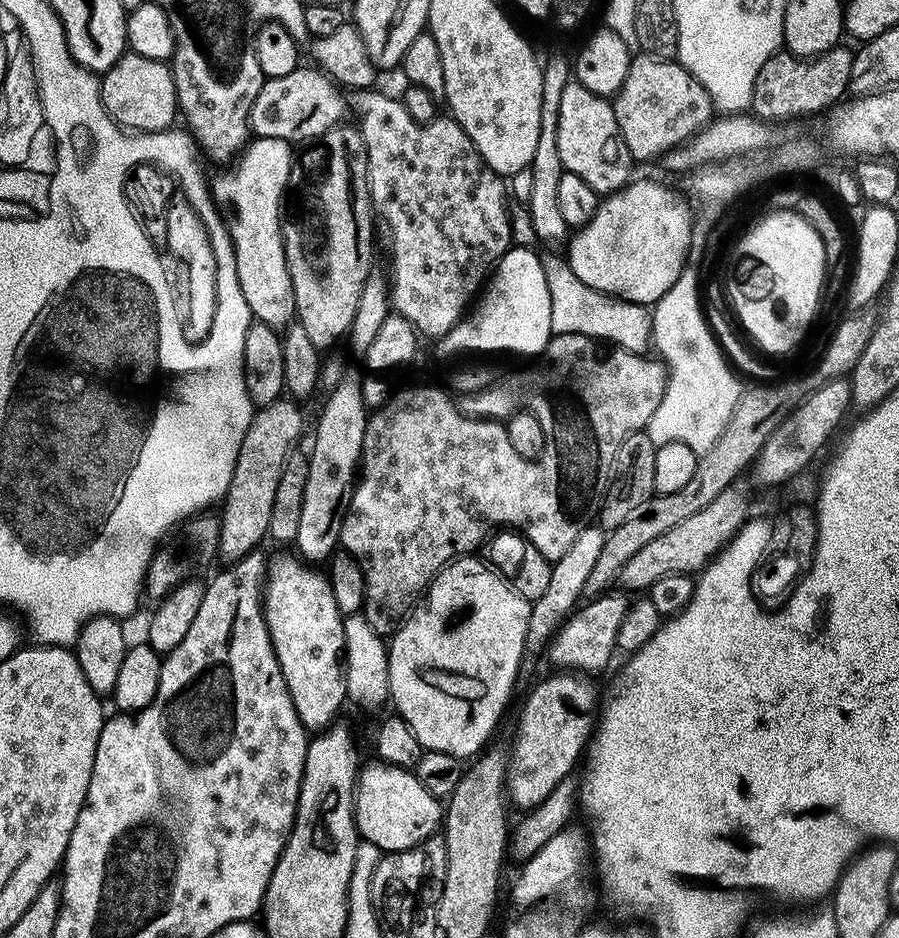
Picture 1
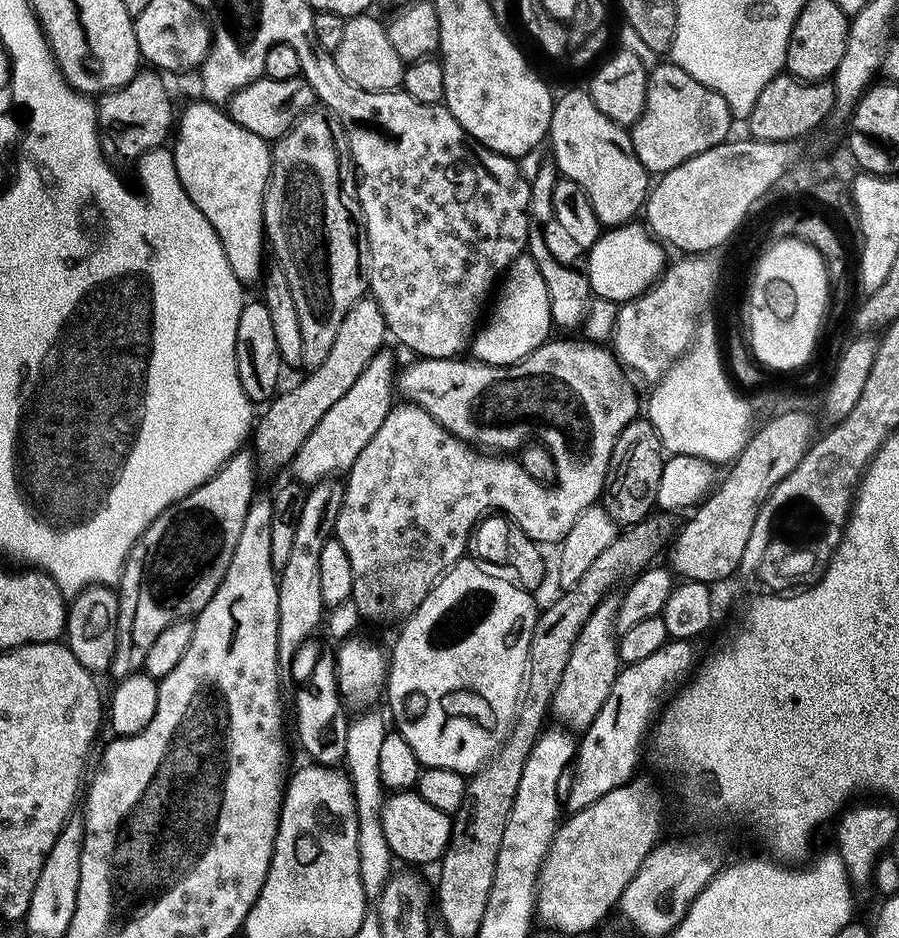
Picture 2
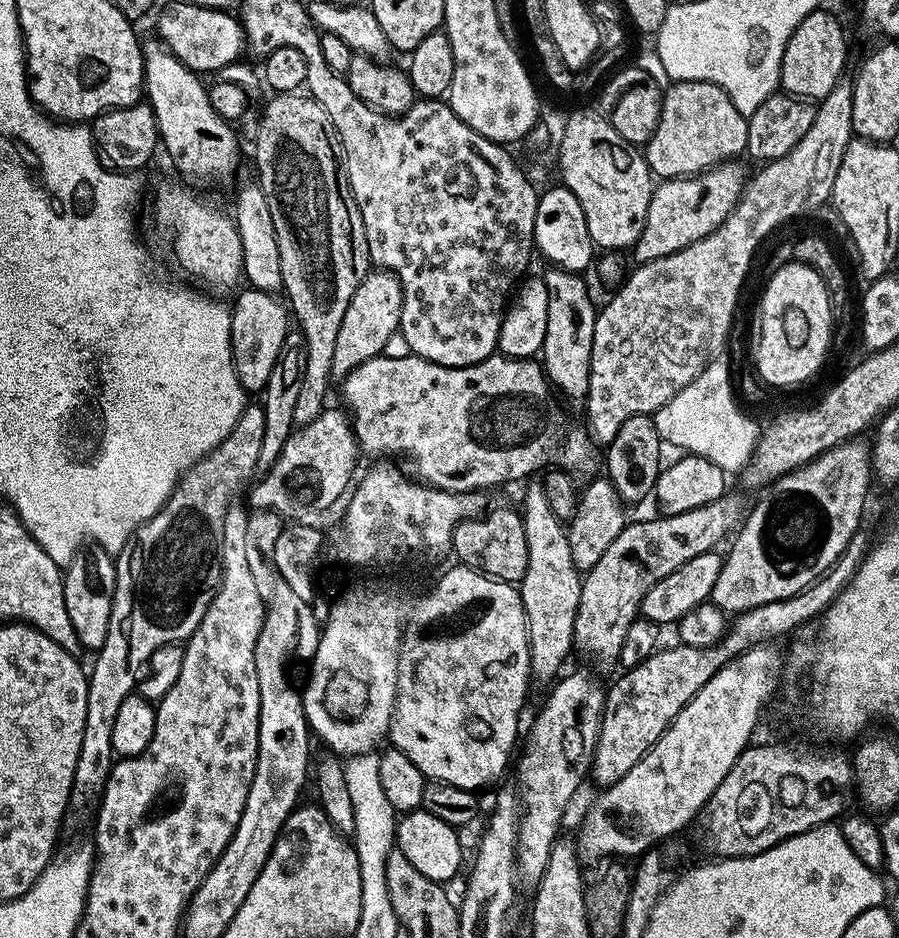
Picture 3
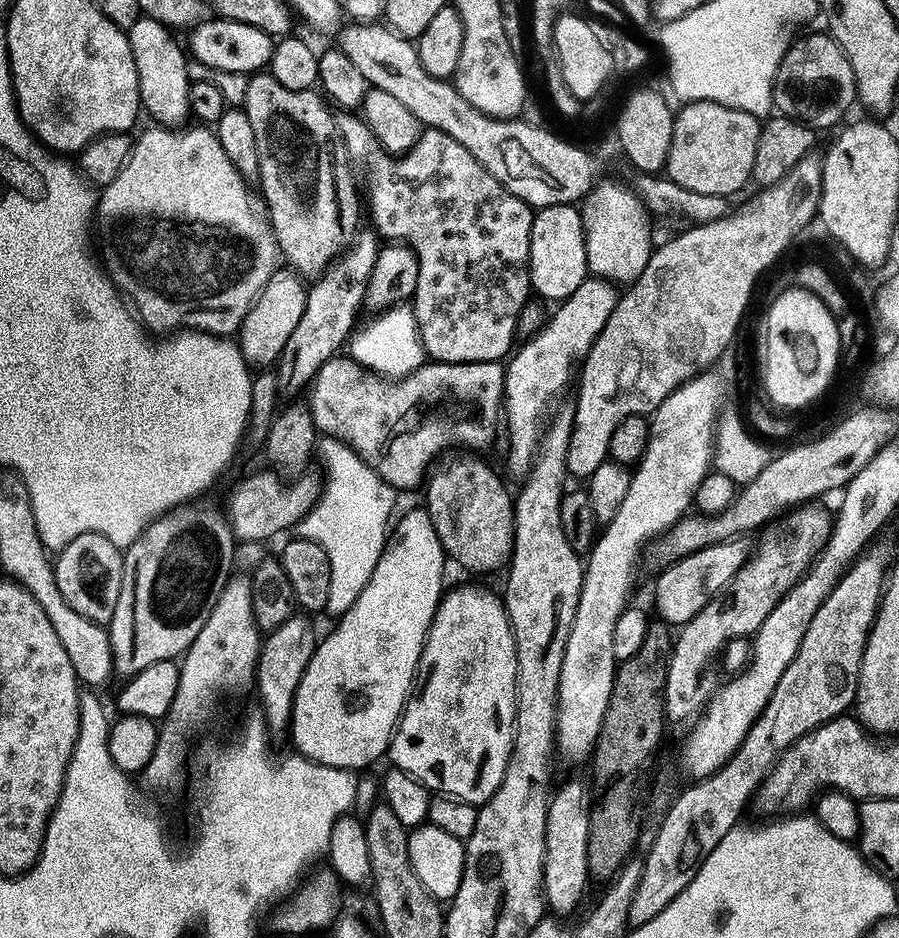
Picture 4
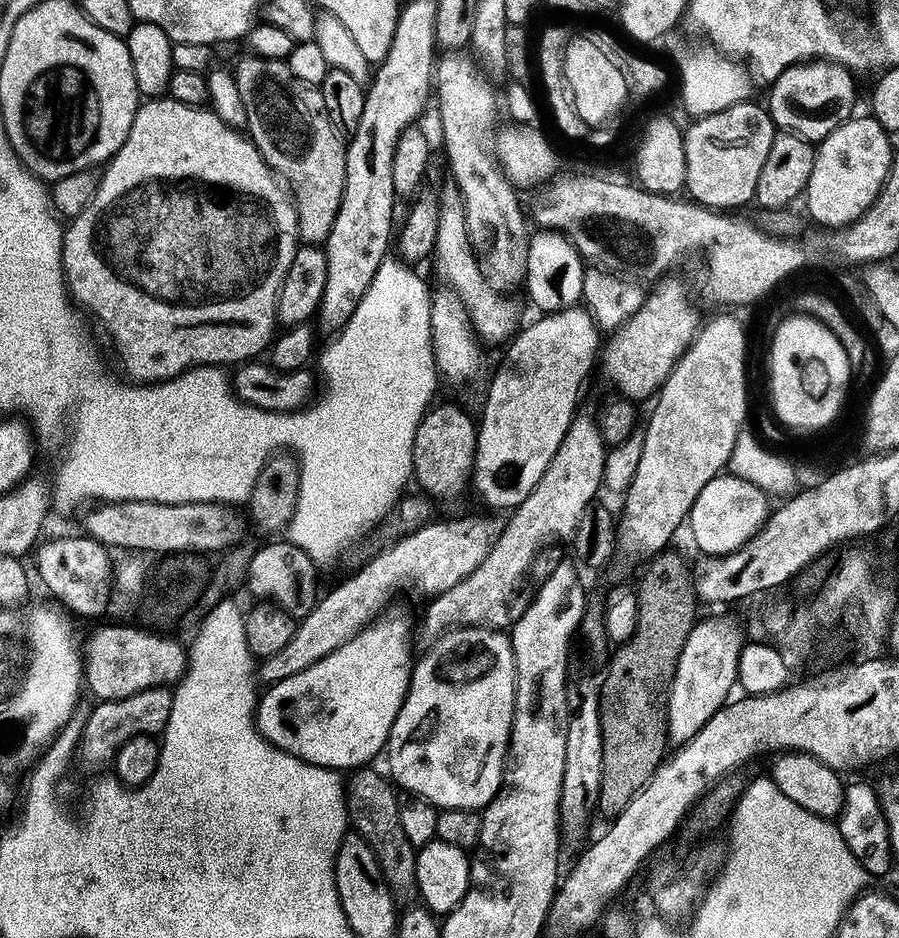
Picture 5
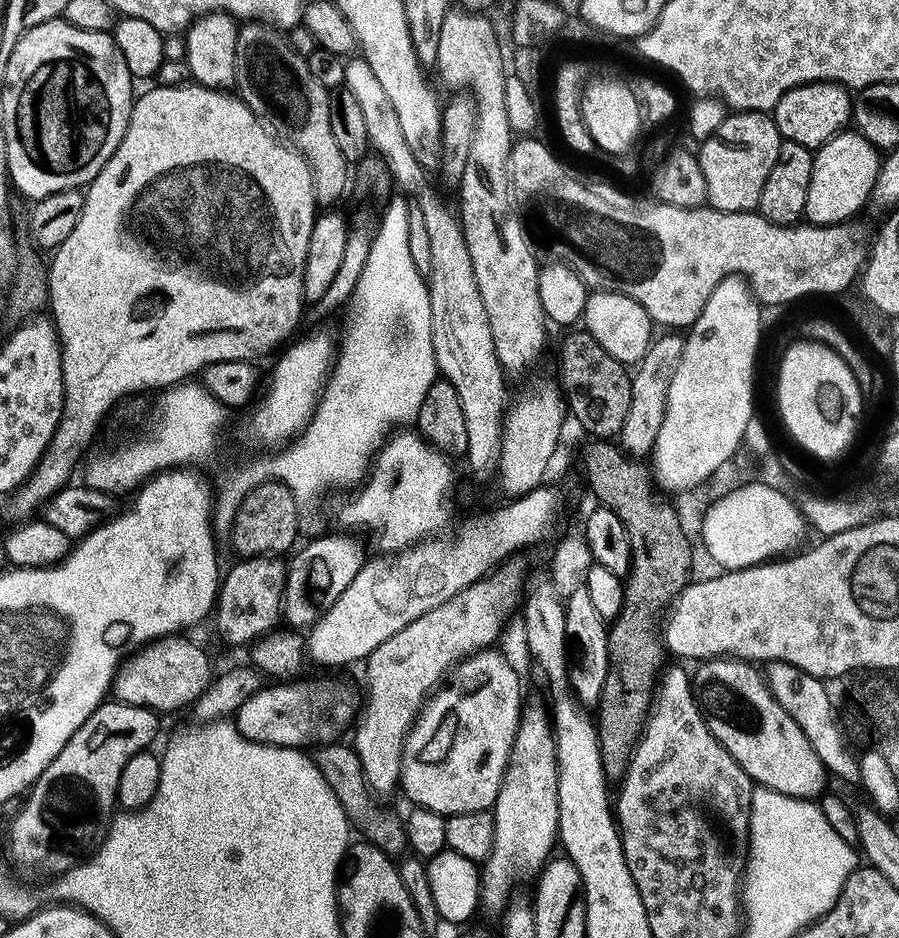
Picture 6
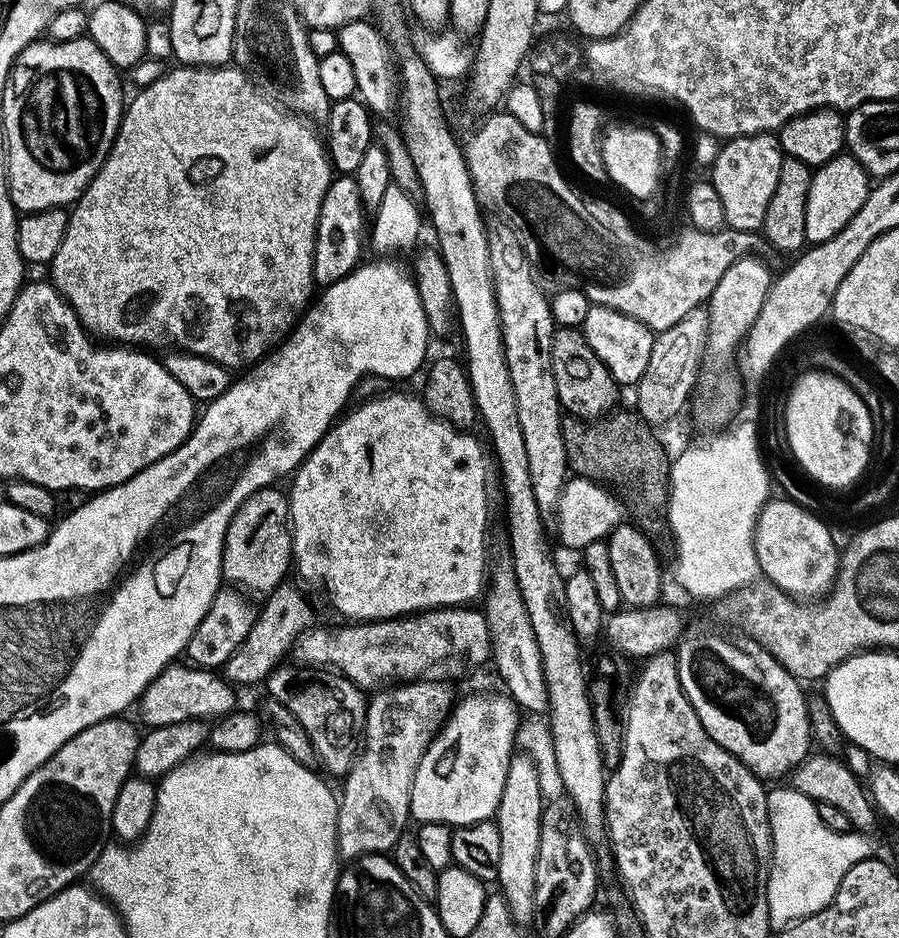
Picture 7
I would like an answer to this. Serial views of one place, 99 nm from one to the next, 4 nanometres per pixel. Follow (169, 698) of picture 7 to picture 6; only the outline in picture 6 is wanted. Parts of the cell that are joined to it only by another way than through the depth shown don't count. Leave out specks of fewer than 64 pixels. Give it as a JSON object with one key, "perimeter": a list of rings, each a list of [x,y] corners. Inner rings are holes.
{"perimeter":[[[184,634],[163,636],[162,639],[154,640],[150,644],[143,645],[139,650],[133,651],[117,668],[116,679],[112,681],[110,689],[111,695],[119,703],[151,708],[157,714],[176,712],[179,708],[187,709],[193,705],[212,683],[214,671],[212,672],[212,664],[208,661],[207,654],[194,641],[187,640],[186,637],[187,635]]]}

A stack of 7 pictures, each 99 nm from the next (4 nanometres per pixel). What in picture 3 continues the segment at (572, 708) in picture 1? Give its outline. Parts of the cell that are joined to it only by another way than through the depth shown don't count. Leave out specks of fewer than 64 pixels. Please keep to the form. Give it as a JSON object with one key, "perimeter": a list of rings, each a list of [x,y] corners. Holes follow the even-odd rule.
{"perimeter":[[[728,494],[713,504],[686,514],[660,514],[657,517],[657,520],[640,520],[637,524],[625,523],[618,538],[606,546],[606,554],[602,554],[583,577],[573,628],[574,644],[600,668],[608,668],[619,661],[622,642],[626,642],[626,630],[630,630],[637,620],[646,592],[660,579],[677,571],[683,563],[715,549],[715,544],[741,523],[742,512],[740,516],[739,502]]]}

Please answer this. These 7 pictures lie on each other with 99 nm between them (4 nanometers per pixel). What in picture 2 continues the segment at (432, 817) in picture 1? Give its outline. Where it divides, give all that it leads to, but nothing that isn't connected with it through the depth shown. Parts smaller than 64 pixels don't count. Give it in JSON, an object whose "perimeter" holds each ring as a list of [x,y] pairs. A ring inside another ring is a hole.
{"perimeter":[[[415,790],[392,792],[384,801],[380,810],[382,834],[386,834],[386,842],[390,846],[393,857],[397,861],[405,860],[405,865],[432,864],[444,855],[448,848],[448,840],[452,836],[452,820],[449,813],[434,810],[430,802],[426,802]]]}

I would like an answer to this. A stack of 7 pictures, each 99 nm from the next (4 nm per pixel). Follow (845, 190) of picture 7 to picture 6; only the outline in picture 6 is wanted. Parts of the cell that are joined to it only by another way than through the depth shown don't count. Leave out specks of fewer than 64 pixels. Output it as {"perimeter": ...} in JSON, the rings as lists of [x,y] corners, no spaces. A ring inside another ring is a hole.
{"perimeter":[[[845,130],[814,152],[814,174],[810,174],[810,194],[806,194],[804,215],[809,224],[843,225],[864,203],[872,200],[872,191],[880,173],[881,153],[859,130]]]}

